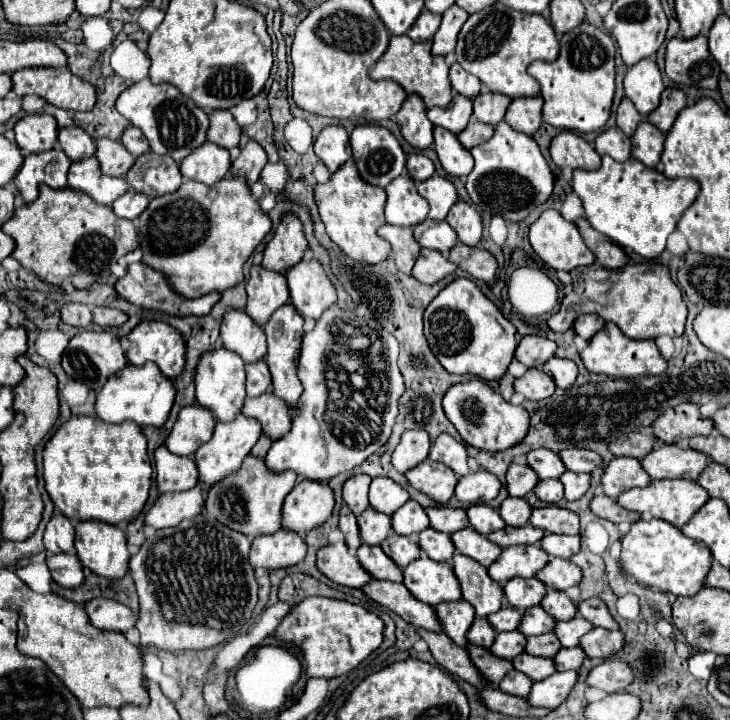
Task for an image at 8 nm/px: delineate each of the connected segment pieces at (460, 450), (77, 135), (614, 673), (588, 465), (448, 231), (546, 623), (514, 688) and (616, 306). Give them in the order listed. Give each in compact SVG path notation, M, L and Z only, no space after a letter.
M440 434L434 440L428 458L434 462L442 462L450 470L454 470L456 476L464 476L470 472L466 466L466 458L468 458L466 448L460 442L456 442L450 434Z
M80 126L60 128L58 130L58 146L64 150L64 154L72 162L94 156L94 152L96 152L94 138L86 130L80 130Z
M602 662L598 666L594 666L590 670L590 674L586 676L586 686L592 686L592 688L600 688L604 690L606 694L614 694L614 692L620 692L624 690L630 682L632 682L632 668L624 662Z
M570 448L570 450L562 450L558 454L566 466L566 470L570 472L586 472L590 474L598 464L600 464L600 456L592 450L576 450L576 448Z
M446 220L418 224L414 228L414 238L420 246L438 250L442 254L448 254L448 250L456 244L456 232L448 226Z
M534 606L534 608L528 608L528 610L522 614L518 632L522 632L524 636L546 634L546 632L552 632L554 624L556 624L554 618L548 618L548 614L546 614L540 606Z
M510 670L504 680L500 682L500 690L504 690L506 694L516 694L516 696L522 696L528 694L532 688L532 680L528 680L524 674L520 674L518 670Z
M654 262L654 266L624 266L620 270L612 270L610 276L602 282L590 278L580 280L580 274L584 274L584 270L586 268L578 268L578 272L574 274L574 290L564 296L558 314L552 314L548 318L548 328L552 332L566 332L572 328L574 320L580 314L596 312L606 322L614 322L628 338L656 338L662 334L668 334L672 338L682 336L688 308L680 288L672 282L670 272L664 264Z

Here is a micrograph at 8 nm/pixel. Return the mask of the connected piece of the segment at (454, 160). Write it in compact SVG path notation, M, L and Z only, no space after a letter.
M434 126L434 144L436 154L440 158L442 168L452 176L468 176L474 166L474 158L470 150L466 150L456 134L444 130L442 126Z

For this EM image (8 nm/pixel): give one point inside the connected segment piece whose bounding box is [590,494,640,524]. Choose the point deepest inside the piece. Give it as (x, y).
(604, 507)

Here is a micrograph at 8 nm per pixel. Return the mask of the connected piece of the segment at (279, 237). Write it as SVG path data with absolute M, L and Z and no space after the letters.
M288 214L282 218L274 238L264 248L262 266L272 272L286 274L296 262L304 258L308 244L302 234L302 224L296 216Z

